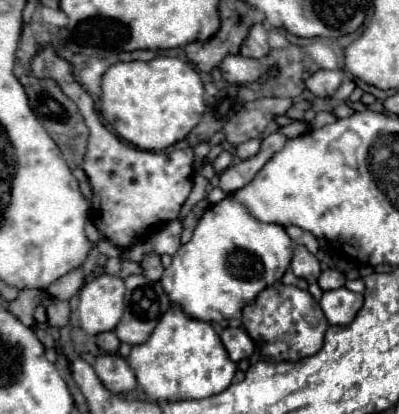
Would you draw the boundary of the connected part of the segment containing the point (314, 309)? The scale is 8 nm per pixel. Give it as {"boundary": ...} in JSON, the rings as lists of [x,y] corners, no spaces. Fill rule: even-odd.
{"boundary":[[[275,285],[265,287],[253,299],[253,303],[241,309],[241,323],[253,343],[259,347],[259,351],[275,361],[299,361],[317,353],[323,347],[323,337],[329,327],[313,295],[309,291],[301,291],[295,285],[287,285],[287,295]]]}

